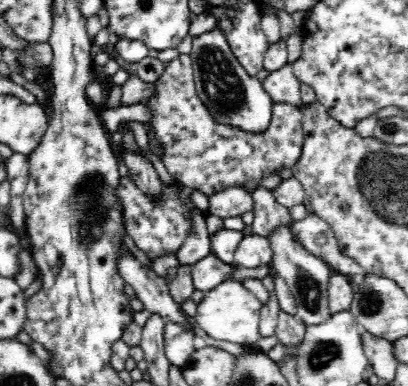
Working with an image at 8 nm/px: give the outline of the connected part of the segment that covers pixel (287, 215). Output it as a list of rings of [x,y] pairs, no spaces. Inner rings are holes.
[[[259,186],[255,191],[251,191],[251,196],[255,202],[252,222],[253,233],[267,238],[273,233],[273,229],[277,229],[281,225],[292,227],[294,222],[289,208],[277,202],[277,198],[271,190]]]

